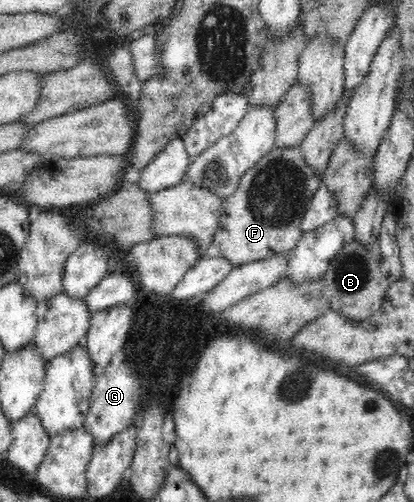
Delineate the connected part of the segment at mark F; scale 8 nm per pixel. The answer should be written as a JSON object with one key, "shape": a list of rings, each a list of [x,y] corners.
{"shape":[[[274,147],[270,153],[264,155],[254,167],[250,167],[248,172],[242,175],[238,189],[223,200],[219,226],[214,233],[213,241],[220,249],[220,255],[235,267],[292,252],[303,234],[301,223],[320,183],[321,176],[316,175],[306,163],[300,149]]]}

